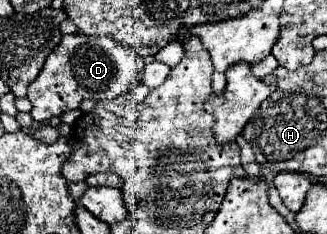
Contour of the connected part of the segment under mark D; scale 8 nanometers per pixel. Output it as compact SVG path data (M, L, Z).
M65 35L47 57L41 73L27 89L27 99L33 105L33 119L43 123L51 117L61 117L71 109L79 109L85 99L115 99L125 93L141 75L145 63L129 47L115 43L109 37Z

